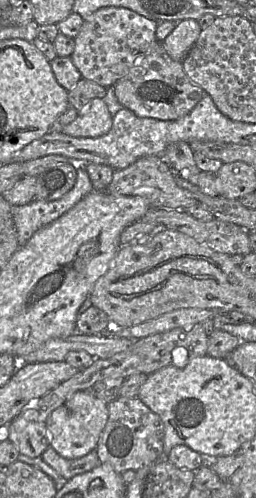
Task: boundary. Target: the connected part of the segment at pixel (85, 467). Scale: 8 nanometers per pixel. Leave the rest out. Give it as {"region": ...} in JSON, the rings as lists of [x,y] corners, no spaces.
{"region":[[[49,446],[41,457],[67,480],[70,480],[74,476],[87,473],[102,464],[98,456],[97,448],[81,458],[66,459]]]}

